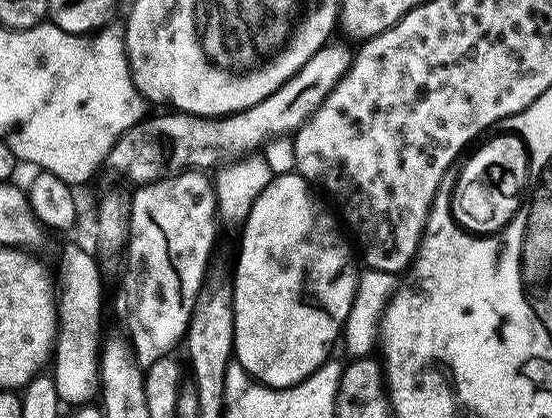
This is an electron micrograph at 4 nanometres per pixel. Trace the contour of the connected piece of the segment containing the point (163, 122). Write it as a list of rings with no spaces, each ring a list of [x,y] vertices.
[[[326,44],[286,84],[282,84],[266,100],[251,106],[248,111],[239,114],[229,114],[219,118],[201,118],[195,114],[185,114],[184,111],[171,111],[141,119],[138,125],[132,126],[116,142],[110,155],[110,164],[120,170],[130,170],[134,174],[146,172],[150,168],[149,158],[142,154],[142,146],[150,142],[150,138],[166,138],[170,142],[173,171],[183,171],[189,164],[188,153],[191,152],[191,142],[197,142],[204,150],[244,150],[251,151],[251,146],[267,143],[270,136],[281,131],[295,132],[311,117],[313,111],[320,106],[321,101],[332,91],[338,80],[352,65],[353,51],[342,46]]]

